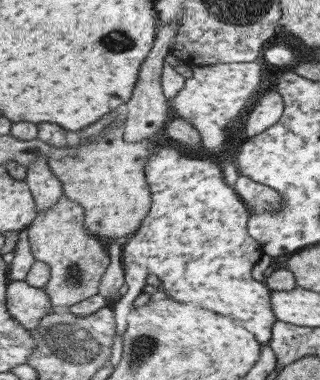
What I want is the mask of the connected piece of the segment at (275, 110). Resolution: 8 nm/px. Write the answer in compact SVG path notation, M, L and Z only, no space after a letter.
M263 90L246 115L244 135L251 138L274 125L282 115L283 107L284 104L278 92Z

